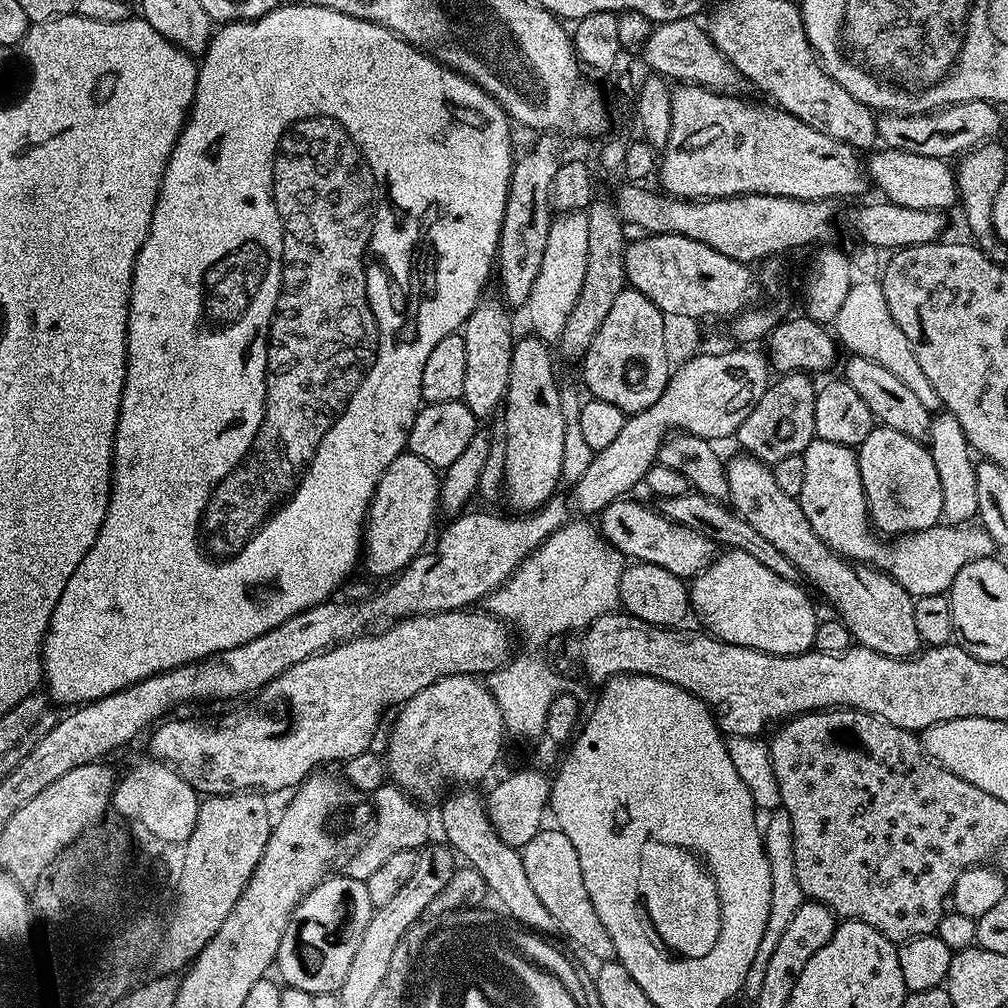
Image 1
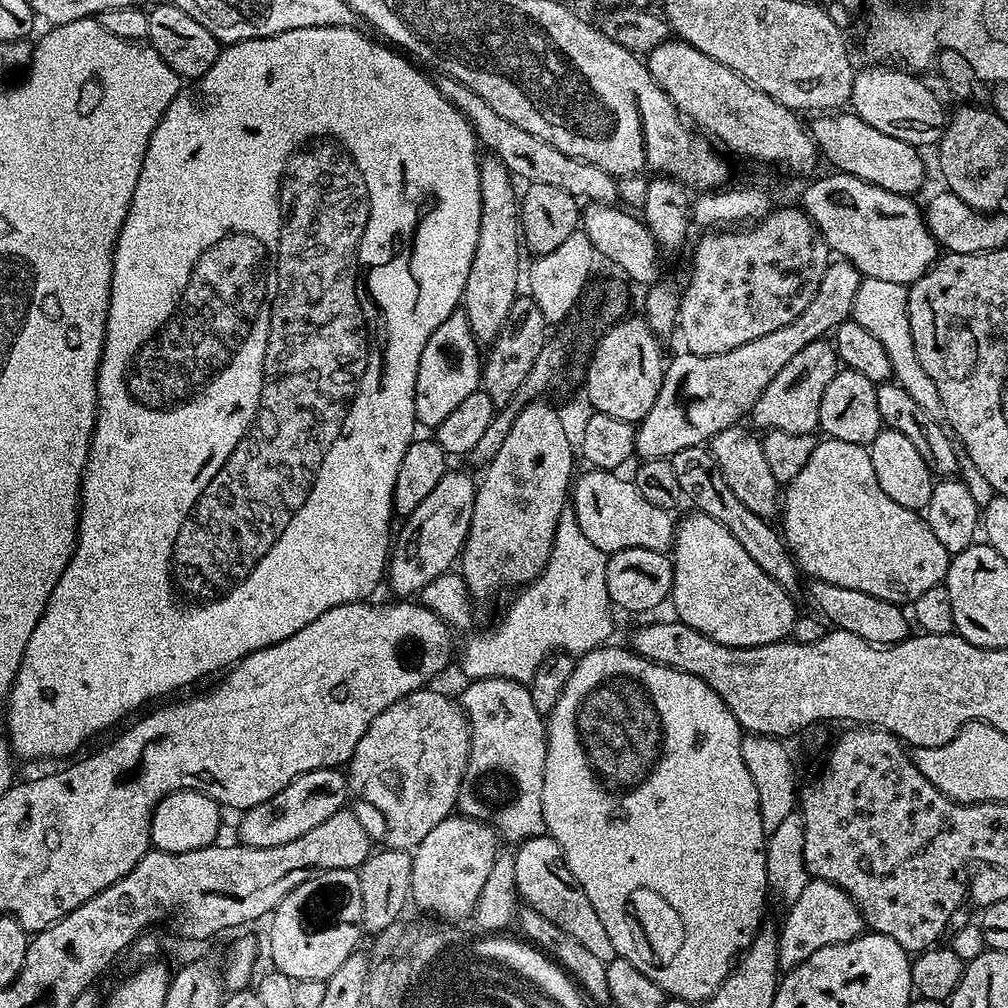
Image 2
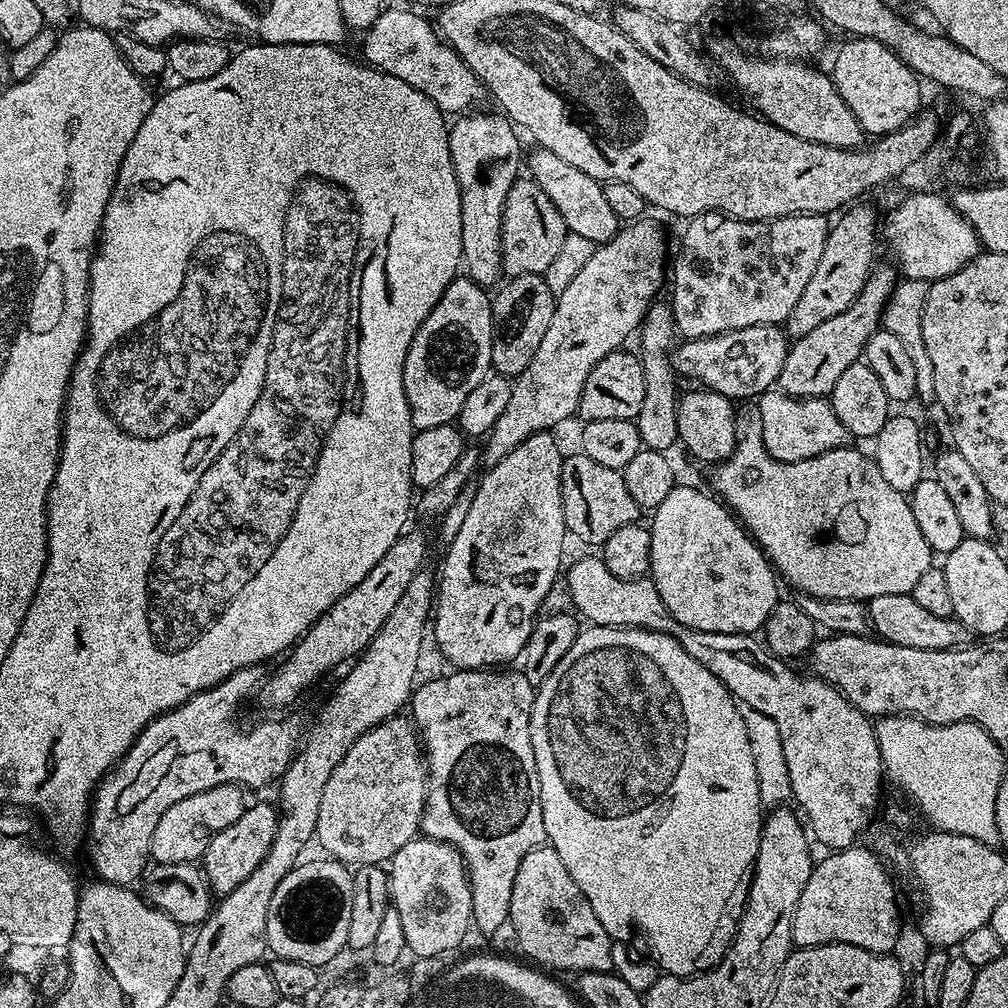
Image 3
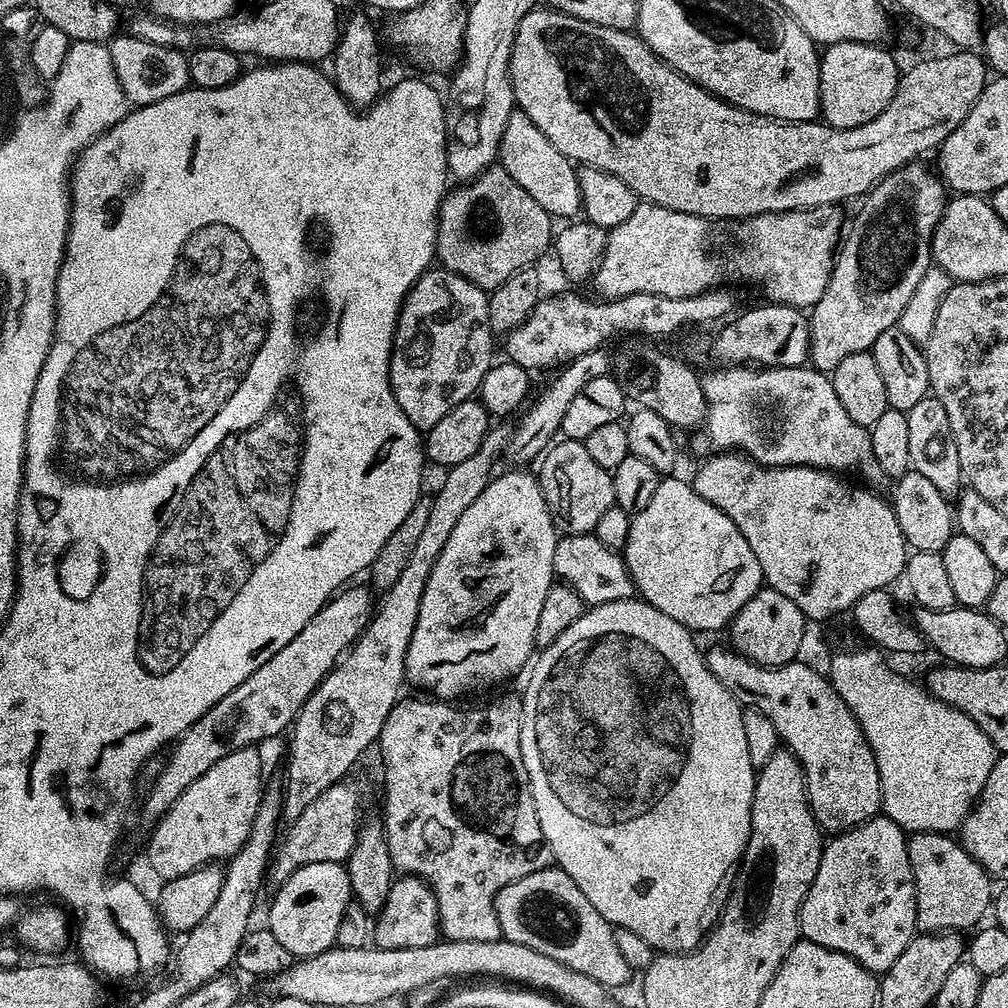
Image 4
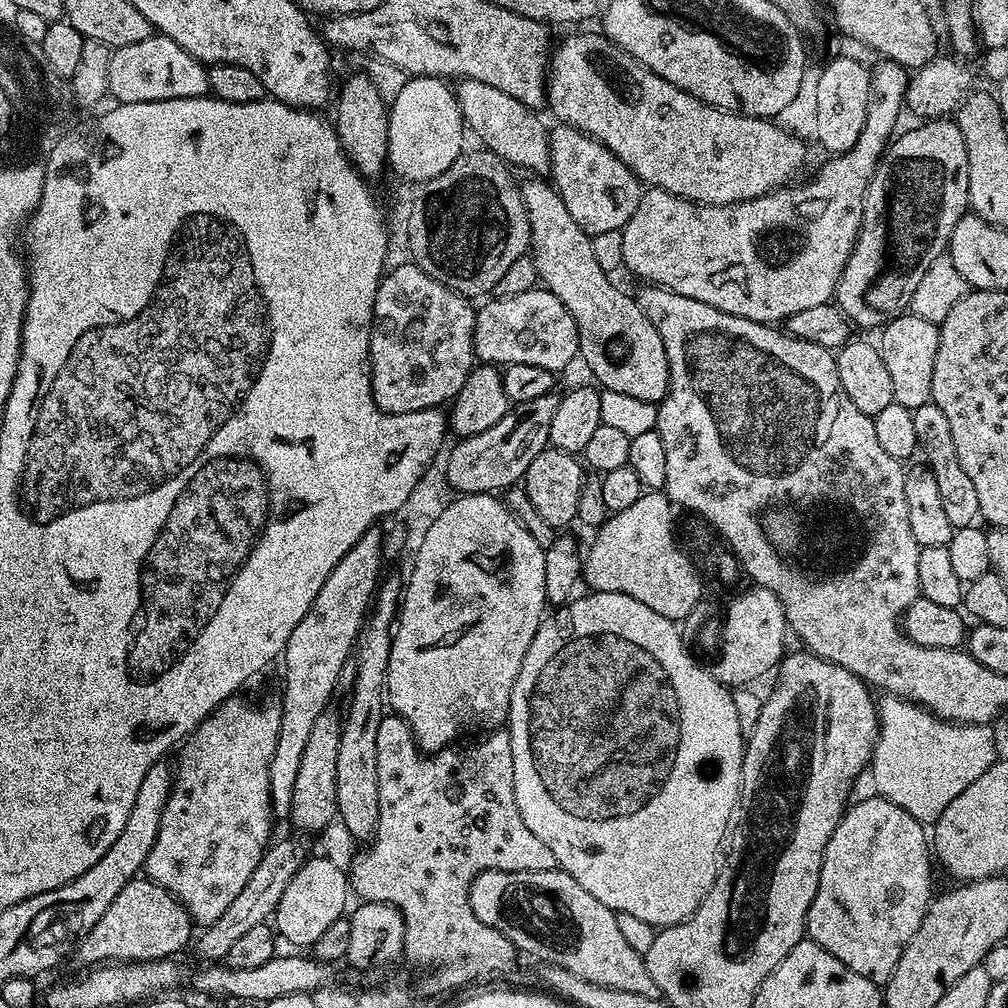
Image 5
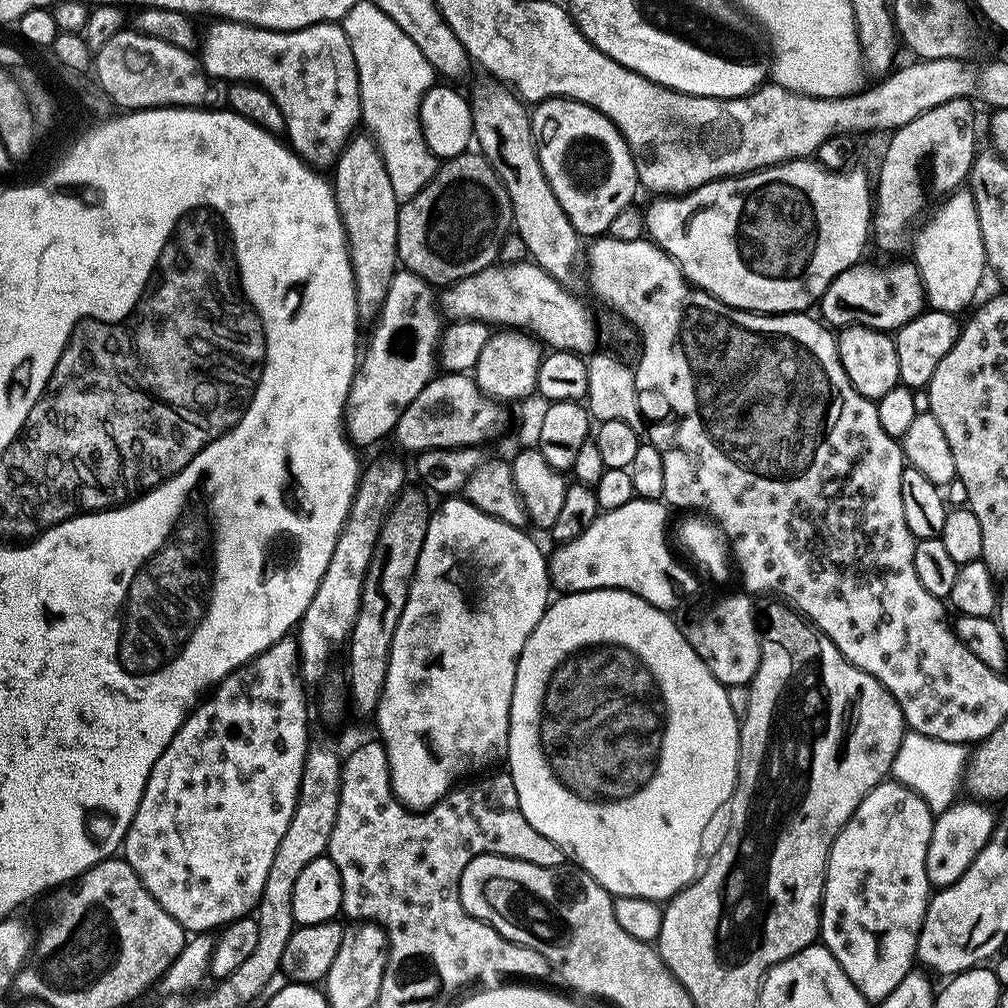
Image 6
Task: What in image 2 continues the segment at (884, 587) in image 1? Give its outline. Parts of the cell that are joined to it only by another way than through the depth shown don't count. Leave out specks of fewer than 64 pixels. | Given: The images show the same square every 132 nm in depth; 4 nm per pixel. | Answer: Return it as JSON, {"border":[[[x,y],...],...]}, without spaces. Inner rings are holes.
{"border":[[[744,426],[722,430],[712,437],[710,451],[726,478],[726,486],[730,486],[735,496],[747,508],[754,510],[754,514],[758,514],[763,520],[772,520],[782,508],[782,488],[778,483],[777,473],[772,471],[770,462],[766,462],[761,437],[756,437],[757,433],[752,432],[747,432]]]}

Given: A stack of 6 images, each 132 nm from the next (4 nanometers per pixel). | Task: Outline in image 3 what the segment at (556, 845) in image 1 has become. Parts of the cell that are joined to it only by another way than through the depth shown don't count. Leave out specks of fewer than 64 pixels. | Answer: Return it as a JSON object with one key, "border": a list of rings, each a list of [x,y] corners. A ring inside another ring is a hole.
{"border":[[[551,846],[530,850],[530,854],[522,858],[522,866],[518,866],[518,875],[514,878],[508,919],[521,950],[533,965],[561,968],[573,974],[612,971],[614,941],[602,922],[598,922],[594,906],[590,906],[586,894],[582,894],[578,882],[570,878],[570,870],[562,866],[562,858],[558,858]]]}

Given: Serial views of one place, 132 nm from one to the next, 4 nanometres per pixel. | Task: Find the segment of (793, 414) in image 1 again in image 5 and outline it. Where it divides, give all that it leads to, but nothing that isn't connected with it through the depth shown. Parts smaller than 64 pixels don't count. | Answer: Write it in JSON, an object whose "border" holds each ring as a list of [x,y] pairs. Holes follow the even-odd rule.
{"border":[[[932,118],[927,122],[920,122],[917,128],[912,128],[909,132],[901,131],[888,145],[888,151],[885,152],[880,165],[876,168],[876,173],[872,176],[870,186],[866,190],[866,198],[862,202],[862,226],[860,227],[860,236],[856,240],[856,245],[852,248],[850,258],[846,262],[846,266],[838,282],[836,283],[836,295],[834,303],[845,317],[853,325],[857,324],[860,328],[873,328],[879,330],[884,327],[888,321],[893,320],[901,315],[911,305],[914,298],[914,290],[918,290],[918,282],[922,282],[922,277],[926,275],[926,270],[930,270],[930,266],[939,256],[945,255],[948,251],[948,240],[952,236],[954,226],[958,226],[958,222],[969,211],[968,203],[968,151],[966,150],[966,142],[962,138],[962,130],[958,127],[955,119],[952,118]]]}

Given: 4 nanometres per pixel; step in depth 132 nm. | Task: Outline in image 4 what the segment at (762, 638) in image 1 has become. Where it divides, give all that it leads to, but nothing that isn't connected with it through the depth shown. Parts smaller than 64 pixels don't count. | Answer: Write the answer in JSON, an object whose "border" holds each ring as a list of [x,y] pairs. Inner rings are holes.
{"border":[[[676,474],[665,475],[658,490],[654,490],[654,498],[650,498],[650,503],[632,516],[630,534],[622,549],[624,564],[639,599],[662,610],[662,614],[674,618],[674,622],[689,632],[701,634],[716,632],[719,628],[727,629],[738,610],[742,610],[742,606],[746,606],[746,602],[760,592],[765,583],[762,567],[749,542],[726,513],[700,497],[687,479],[679,480],[678,477]]]}

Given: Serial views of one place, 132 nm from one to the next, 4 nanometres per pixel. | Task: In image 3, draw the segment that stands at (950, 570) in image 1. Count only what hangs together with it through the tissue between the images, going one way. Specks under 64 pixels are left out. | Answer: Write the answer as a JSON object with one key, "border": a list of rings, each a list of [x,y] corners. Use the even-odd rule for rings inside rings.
{"border":[[[745,400],[739,401],[735,405],[735,450],[727,457],[713,467],[712,489],[717,497],[723,500],[723,503],[740,520],[741,525],[747,530],[748,534],[756,541],[765,552],[769,563],[775,568],[775,571],[784,579],[784,577],[796,588],[798,592],[806,596],[817,596],[833,600],[834,598],[850,598],[851,600],[862,600],[869,602],[882,594],[902,594],[906,595],[914,590],[918,583],[918,578],[926,574],[928,568],[933,567],[934,553],[932,547],[926,542],[922,529],[918,527],[918,522],[914,519],[914,510],[909,497],[903,492],[894,490],[886,478],[882,478],[882,470],[878,470],[875,459],[871,455],[863,456],[858,449],[853,446],[835,448],[829,452],[818,454],[814,458],[806,458],[798,462],[788,463],[785,460],[774,458],[765,446],[763,435],[763,421],[761,406],[757,401]]]}

